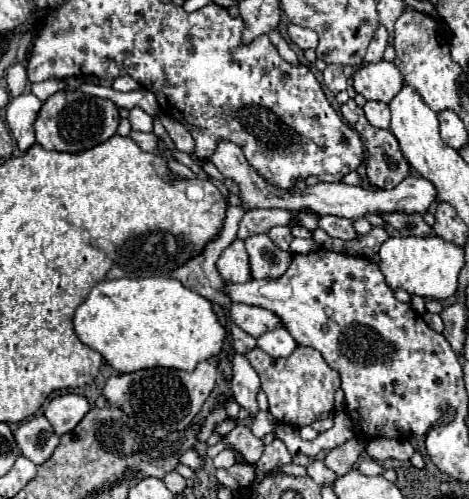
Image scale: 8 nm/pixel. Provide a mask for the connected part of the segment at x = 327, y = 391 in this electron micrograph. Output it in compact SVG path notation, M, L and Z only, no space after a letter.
M298 346L288 358L272 358L260 348L254 348L246 354L254 370L262 380L262 390L268 396L270 414L282 422L296 428L308 426L316 420L334 416L334 392L340 388L340 376L322 360L320 352L314 348Z

